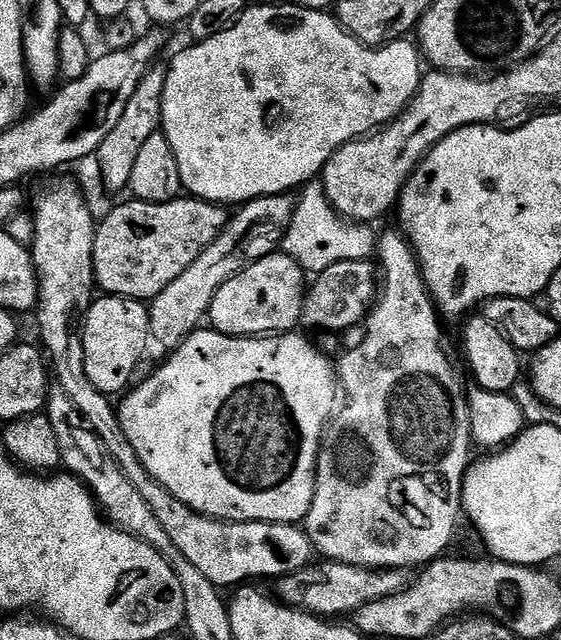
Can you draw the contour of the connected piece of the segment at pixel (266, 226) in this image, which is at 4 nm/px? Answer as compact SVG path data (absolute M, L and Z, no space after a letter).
M292 195L264 196L240 205L232 213L229 223L225 225L219 238L215 238L215 242L211 242L211 246L207 246L207 250L203 250L203 254L199 254L199 258L195 258L195 262L191 262L191 266L187 266L187 270L183 270L183 274L179 274L179 278L175 278L175 282L171 282L171 286L167 286L167 290L163 290L163 294L156 296L148 305L149 340L145 344L148 359L157 360L153 362L164 361L165 357L170 352L174 352L192 332L198 331L202 327L203 321L208 317L209 307L215 294L230 278L238 276L244 268L248 268L256 260L262 260L264 256L272 256L274 252L278 251L279 245L284 241L287 230L293 221L294 207L295 200Z

